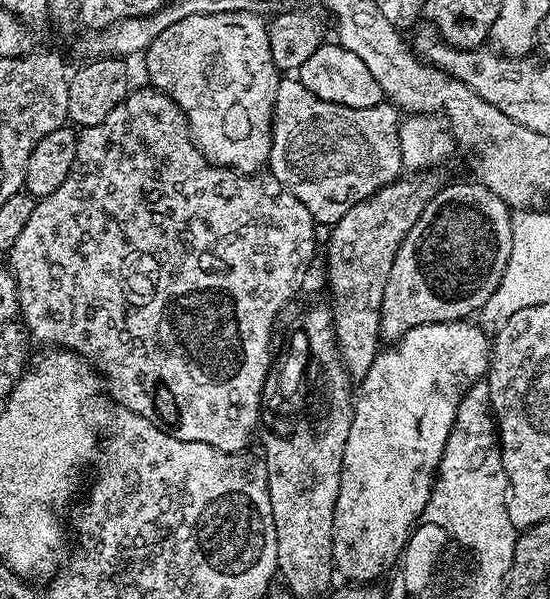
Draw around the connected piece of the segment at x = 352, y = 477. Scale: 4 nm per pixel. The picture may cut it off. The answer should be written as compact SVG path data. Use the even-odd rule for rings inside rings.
M468 319L414 327L391 347L381 348L374 359L366 383L359 386L354 397L356 410L350 423L352 433L346 435L346 451L342 455L344 476L334 509L334 565L337 570L344 569L349 582L379 582L380 576L399 562L408 545L408 537L432 494L432 482L450 427L454 427L458 403L462 403L464 392L487 374L489 360L489 334Z

